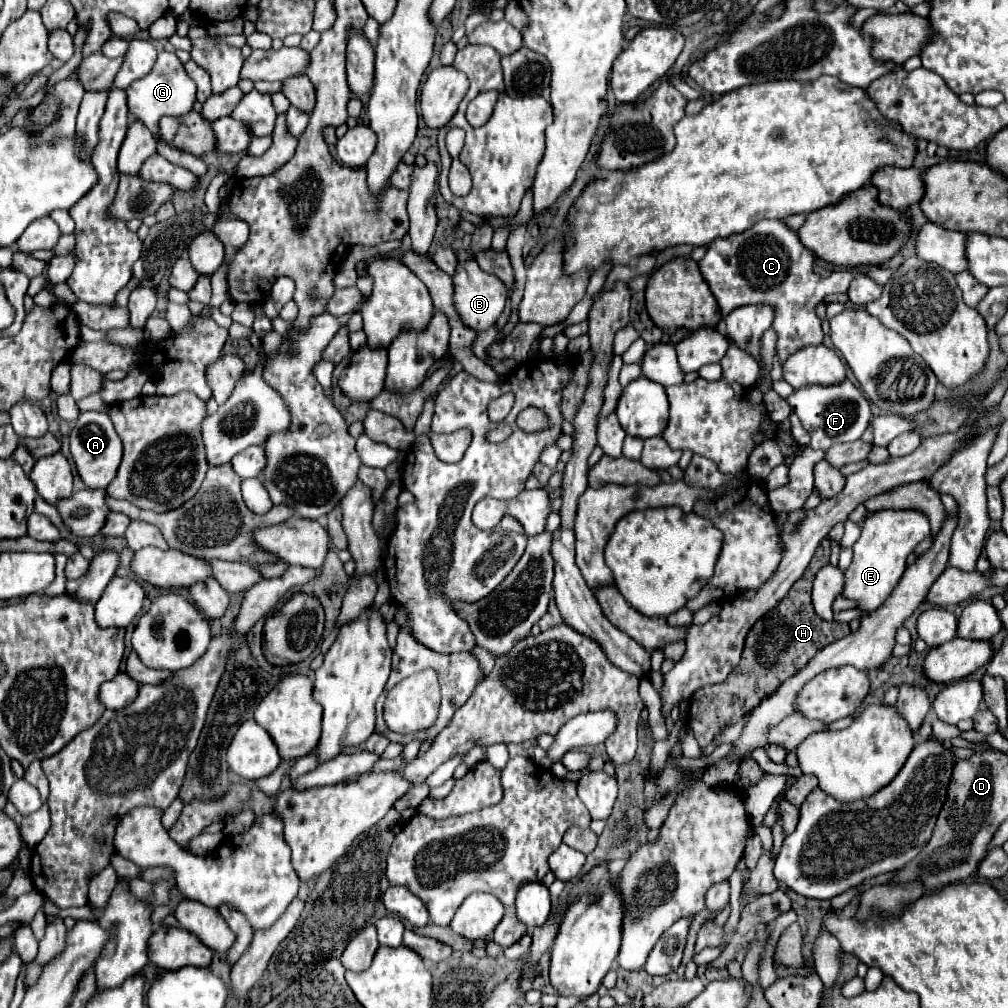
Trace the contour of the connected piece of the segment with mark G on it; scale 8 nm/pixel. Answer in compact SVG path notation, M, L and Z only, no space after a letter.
M162 51L156 59L154 69L144 79L132 83L126 89L126 95L130 113L152 131L152 127L156 127L156 121L160 121L160 115L186 115L188 111L192 111L192 103L196 101L196 83L186 75L180 59L174 53Z

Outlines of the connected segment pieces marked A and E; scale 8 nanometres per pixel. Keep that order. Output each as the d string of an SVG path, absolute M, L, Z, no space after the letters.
M88 411L88 413L80 413L76 427L70 433L70 451L84 485L88 489L106 489L116 477L116 471L122 461L122 439L116 433L108 415Z
M880 509L876 513L866 515L862 523L862 535L854 543L854 559L850 567L844 571L846 575L846 597L858 599L860 609L874 611L884 603L884 599L892 593L896 583L900 581L906 569L906 557L914 551L914 547L930 537L928 517L922 511L906 511L906 509Z

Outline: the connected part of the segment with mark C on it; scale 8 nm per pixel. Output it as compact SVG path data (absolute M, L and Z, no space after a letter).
M762 219L740 235L712 241L706 255L698 261L698 267L722 315L728 315L736 307L758 303L766 303L774 309L774 331L778 333L776 349L784 361L786 355L792 355L792 351L800 347L822 343L822 321L816 315L816 305L824 295L844 293L854 279L854 273L848 271L822 277L814 271L814 261L814 251L802 245L798 233L792 231L786 221Z

